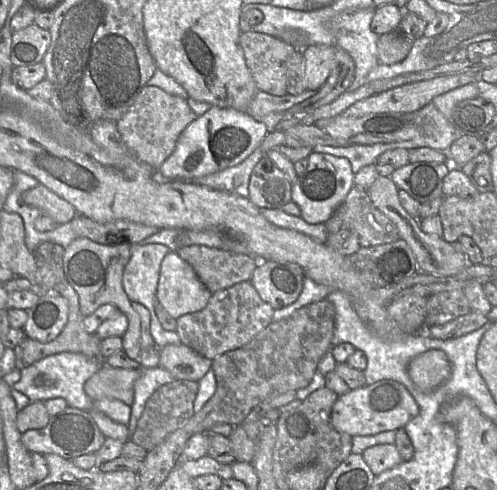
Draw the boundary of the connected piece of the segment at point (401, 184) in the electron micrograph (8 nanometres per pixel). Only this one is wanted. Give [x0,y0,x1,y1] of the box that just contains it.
[390,162,451,203]

